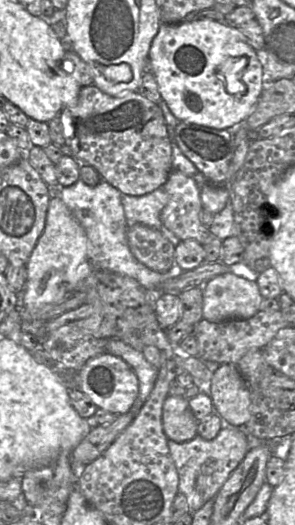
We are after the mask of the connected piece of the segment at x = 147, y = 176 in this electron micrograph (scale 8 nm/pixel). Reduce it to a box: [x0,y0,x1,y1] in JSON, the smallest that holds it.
[66,85,172,196]

